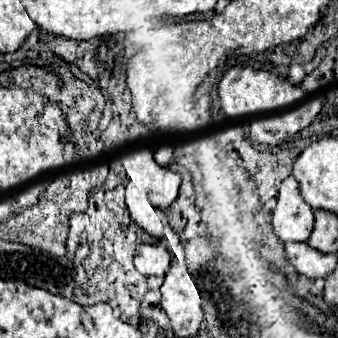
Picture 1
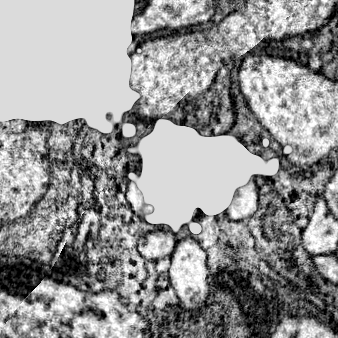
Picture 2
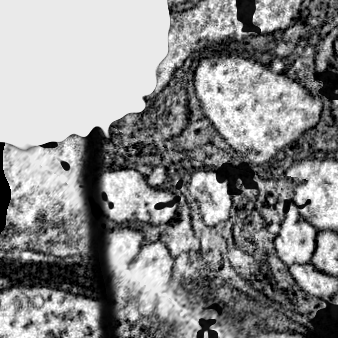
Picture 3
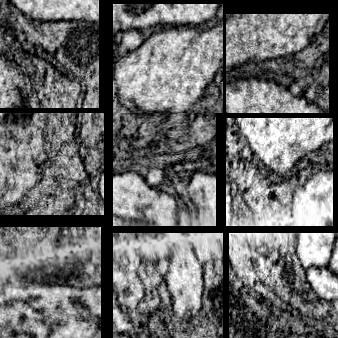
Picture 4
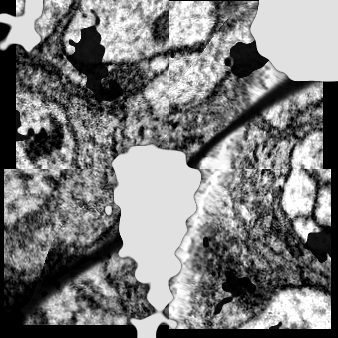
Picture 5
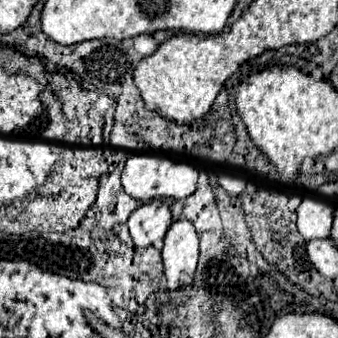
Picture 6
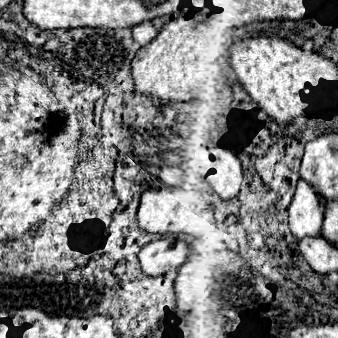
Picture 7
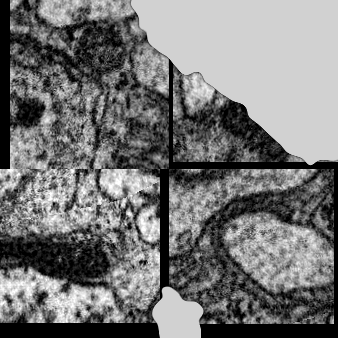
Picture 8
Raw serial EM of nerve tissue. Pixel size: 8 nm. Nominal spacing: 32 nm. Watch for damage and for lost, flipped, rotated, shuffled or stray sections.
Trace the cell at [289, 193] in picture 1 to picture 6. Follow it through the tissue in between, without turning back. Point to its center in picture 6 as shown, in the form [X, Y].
[315, 214]

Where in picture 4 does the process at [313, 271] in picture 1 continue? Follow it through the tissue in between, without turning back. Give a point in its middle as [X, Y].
[329, 288]

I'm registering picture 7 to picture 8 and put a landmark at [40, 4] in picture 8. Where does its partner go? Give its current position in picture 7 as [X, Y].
[30, 2]

